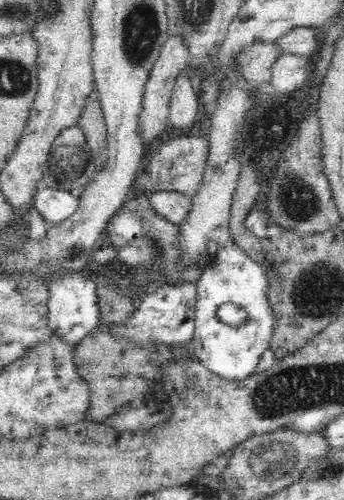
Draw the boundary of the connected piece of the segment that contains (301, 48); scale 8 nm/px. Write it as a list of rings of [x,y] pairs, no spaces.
[[[294,27],[276,40],[282,52],[313,58],[319,49],[319,29]]]

